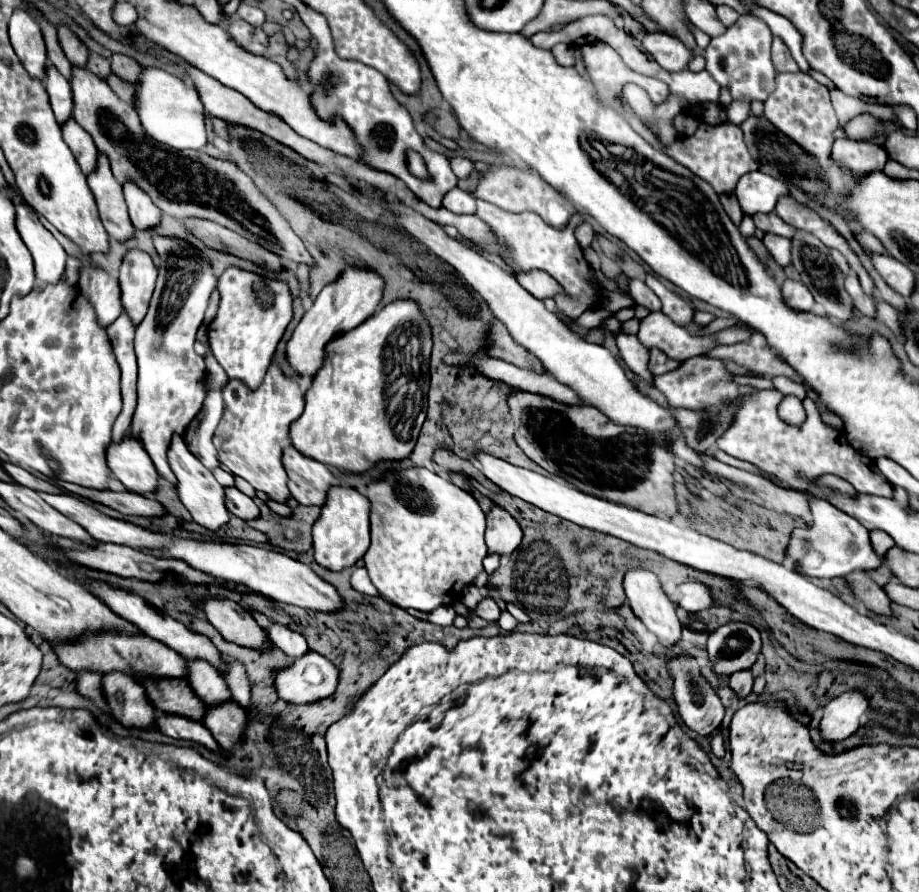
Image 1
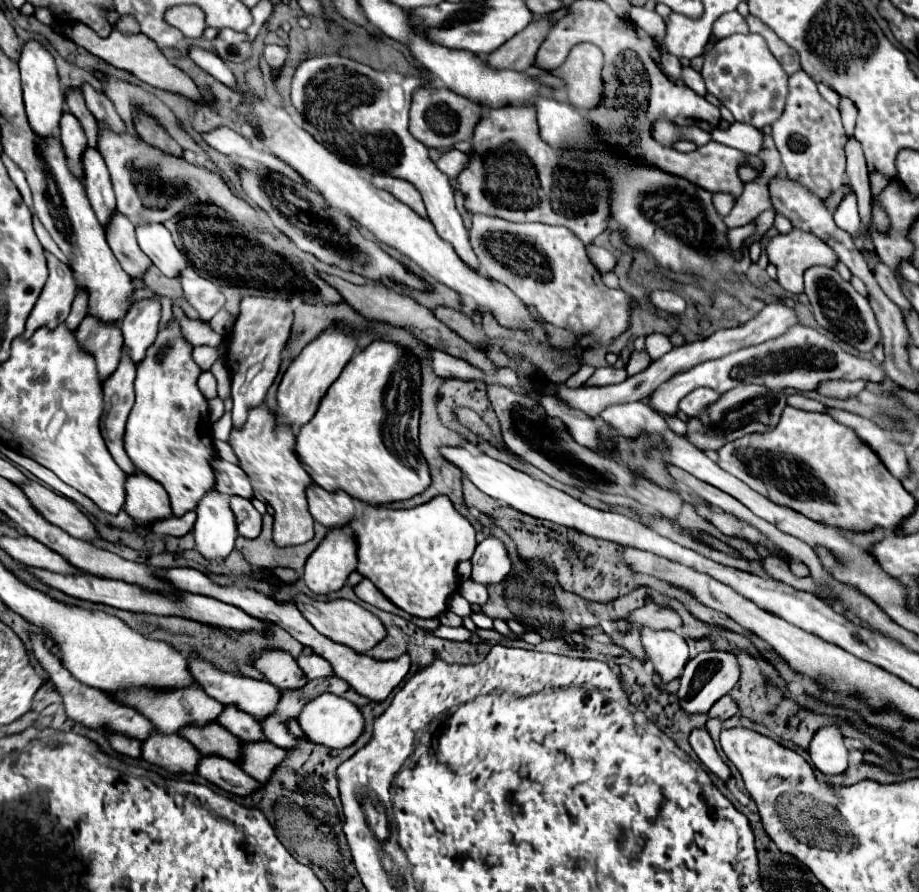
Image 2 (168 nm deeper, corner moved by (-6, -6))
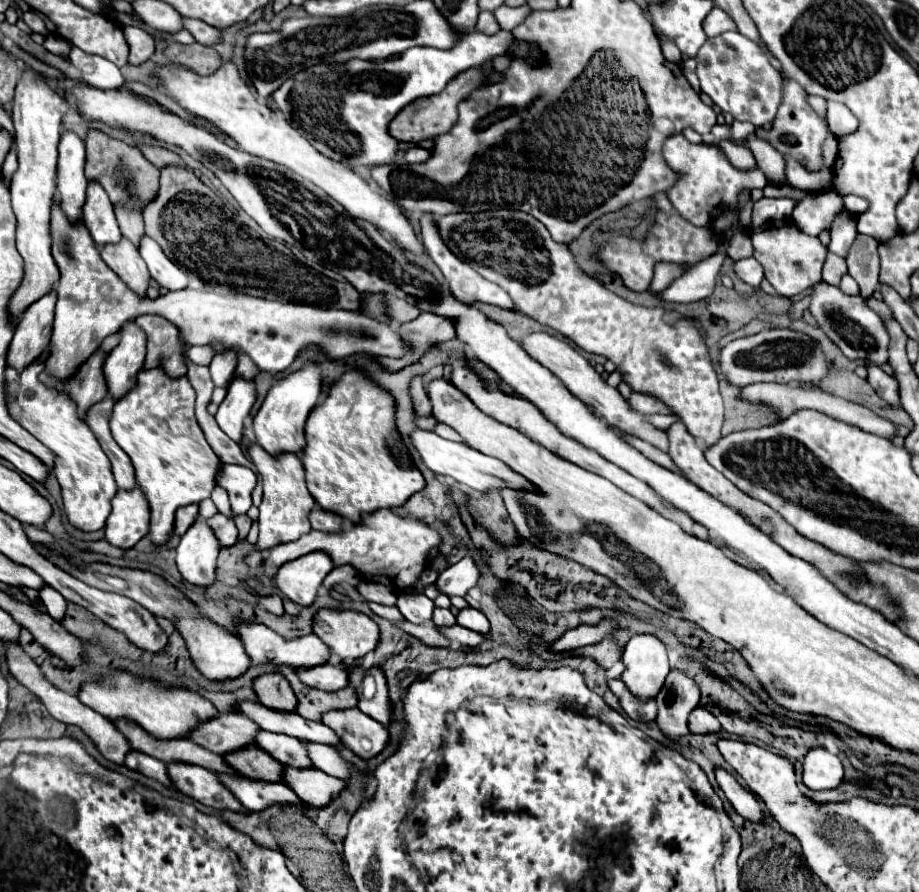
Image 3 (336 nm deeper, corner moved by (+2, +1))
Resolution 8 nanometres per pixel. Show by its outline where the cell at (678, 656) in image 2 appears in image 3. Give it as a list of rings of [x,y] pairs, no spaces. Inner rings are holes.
[[[651,633],[631,637],[623,651],[623,663],[623,681],[641,699],[655,697],[671,671],[665,643]]]

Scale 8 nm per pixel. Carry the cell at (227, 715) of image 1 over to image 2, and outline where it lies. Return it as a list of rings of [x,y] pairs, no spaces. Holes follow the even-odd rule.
[[[243,742],[241,752],[241,768],[261,784],[269,782],[277,766],[285,760],[285,750],[277,748],[271,742]]]

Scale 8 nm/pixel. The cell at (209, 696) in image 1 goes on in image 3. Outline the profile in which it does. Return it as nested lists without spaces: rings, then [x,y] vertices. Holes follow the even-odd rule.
[[[259,731],[255,735],[255,743],[265,749],[273,759],[285,763],[285,765],[297,765],[297,767],[313,767],[305,749],[301,743],[289,735],[281,733],[269,733],[269,731]]]

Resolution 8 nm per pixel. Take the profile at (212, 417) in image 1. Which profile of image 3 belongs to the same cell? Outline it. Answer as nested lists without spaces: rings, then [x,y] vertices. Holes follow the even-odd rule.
[[[223,465],[217,483],[229,493],[231,511],[235,515],[247,513],[251,507],[251,491],[255,489],[257,477],[249,467],[243,465]]]

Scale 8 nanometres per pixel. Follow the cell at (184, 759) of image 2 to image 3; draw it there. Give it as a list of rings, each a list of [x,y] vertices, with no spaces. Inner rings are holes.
[[[171,761],[165,763],[165,767],[171,783],[185,795],[201,801],[203,805],[215,809],[247,811],[243,805],[237,805],[237,801],[233,801],[231,793],[217,781],[217,777],[213,777],[209,769],[183,761]]]

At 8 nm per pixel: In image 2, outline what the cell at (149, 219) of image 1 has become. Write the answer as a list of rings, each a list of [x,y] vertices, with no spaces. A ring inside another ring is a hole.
[[[163,224],[137,226],[137,242],[167,278],[175,278],[187,268],[185,256],[175,248],[173,238]]]

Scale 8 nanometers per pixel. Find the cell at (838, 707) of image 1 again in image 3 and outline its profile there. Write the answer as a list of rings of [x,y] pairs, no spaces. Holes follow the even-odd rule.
[[[813,747],[803,761],[803,783],[815,791],[831,789],[843,779],[843,765],[839,755],[829,753],[825,747]]]

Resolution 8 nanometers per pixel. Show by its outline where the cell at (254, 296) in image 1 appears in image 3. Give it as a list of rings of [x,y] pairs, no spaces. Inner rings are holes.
[[[233,377],[233,381],[227,387],[227,395],[219,405],[215,421],[237,443],[241,441],[243,421],[249,415],[253,403],[255,403],[255,383],[243,377]]]

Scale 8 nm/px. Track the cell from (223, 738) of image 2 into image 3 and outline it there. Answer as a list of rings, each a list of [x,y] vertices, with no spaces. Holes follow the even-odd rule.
[[[247,745],[243,749],[221,755],[229,767],[247,777],[259,777],[263,781],[281,781],[281,765],[269,753],[257,745]]]

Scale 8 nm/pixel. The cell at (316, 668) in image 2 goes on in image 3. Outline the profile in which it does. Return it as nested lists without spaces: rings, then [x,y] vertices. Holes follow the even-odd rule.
[[[323,663],[315,667],[299,667],[297,669],[299,679],[315,689],[325,691],[337,691],[347,687],[347,667],[343,663]]]

